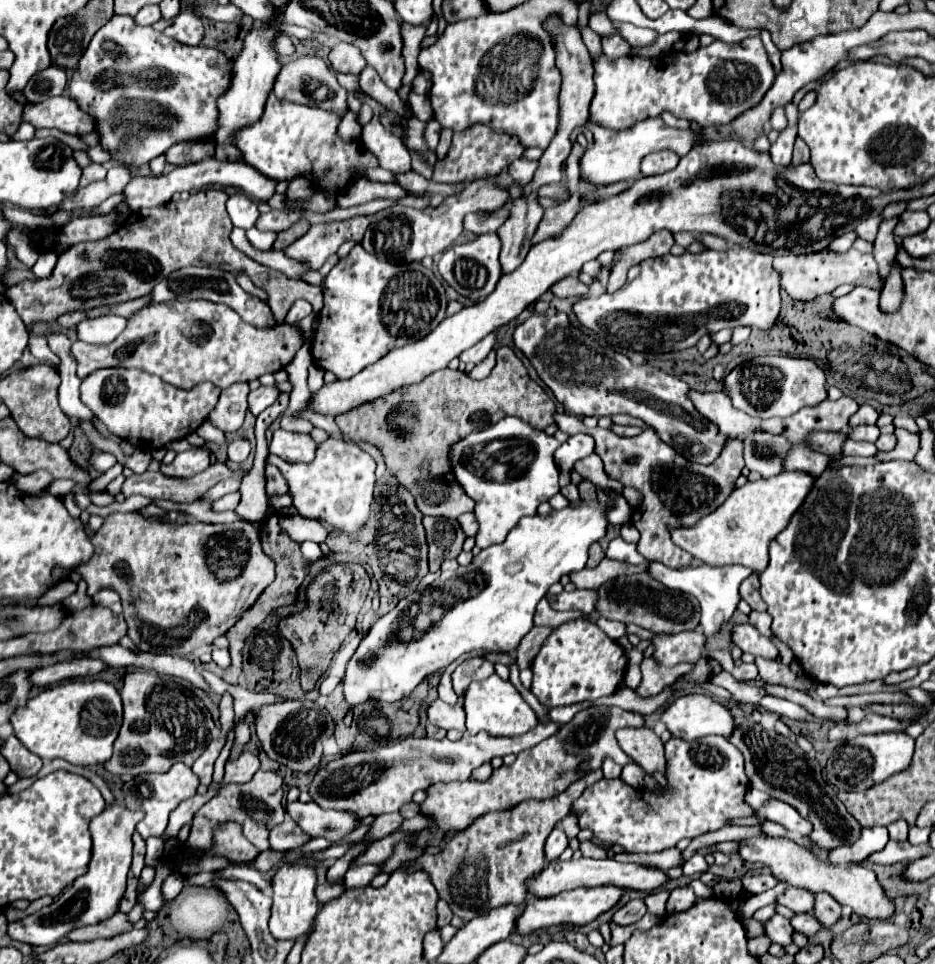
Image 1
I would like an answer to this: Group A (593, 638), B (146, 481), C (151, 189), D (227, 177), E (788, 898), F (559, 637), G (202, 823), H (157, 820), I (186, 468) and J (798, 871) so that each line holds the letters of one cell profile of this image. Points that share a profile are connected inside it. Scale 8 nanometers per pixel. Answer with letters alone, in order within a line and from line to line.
A F
B
C D
E
G
H
I
J

